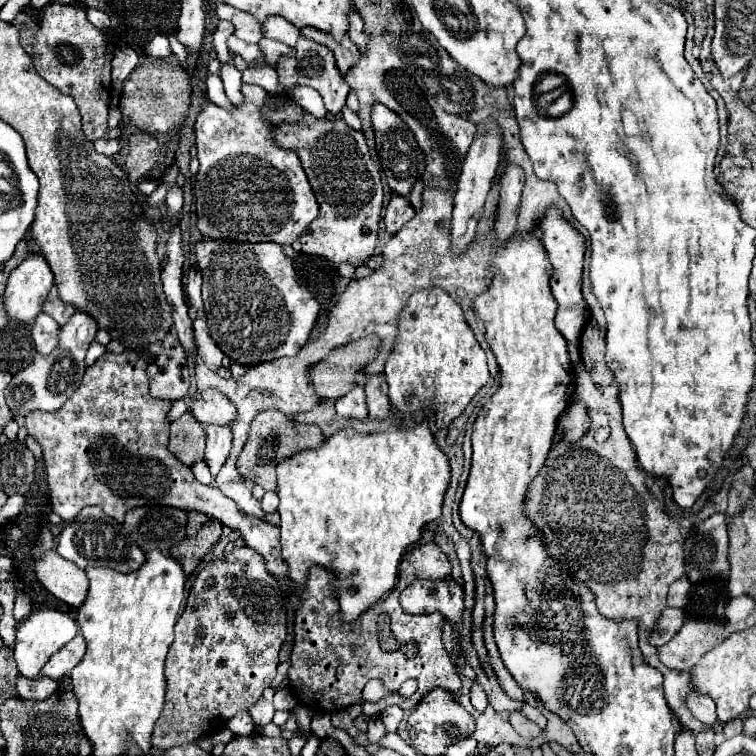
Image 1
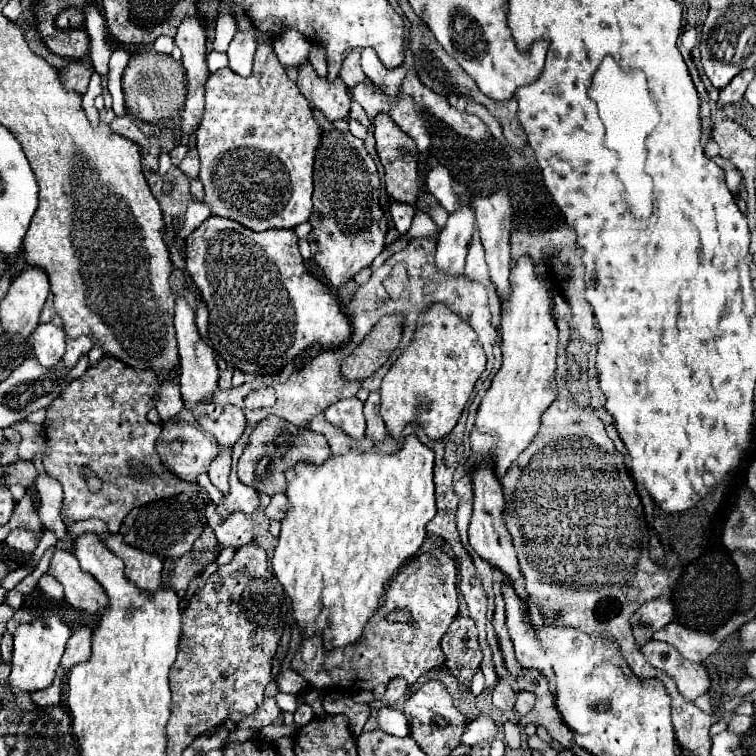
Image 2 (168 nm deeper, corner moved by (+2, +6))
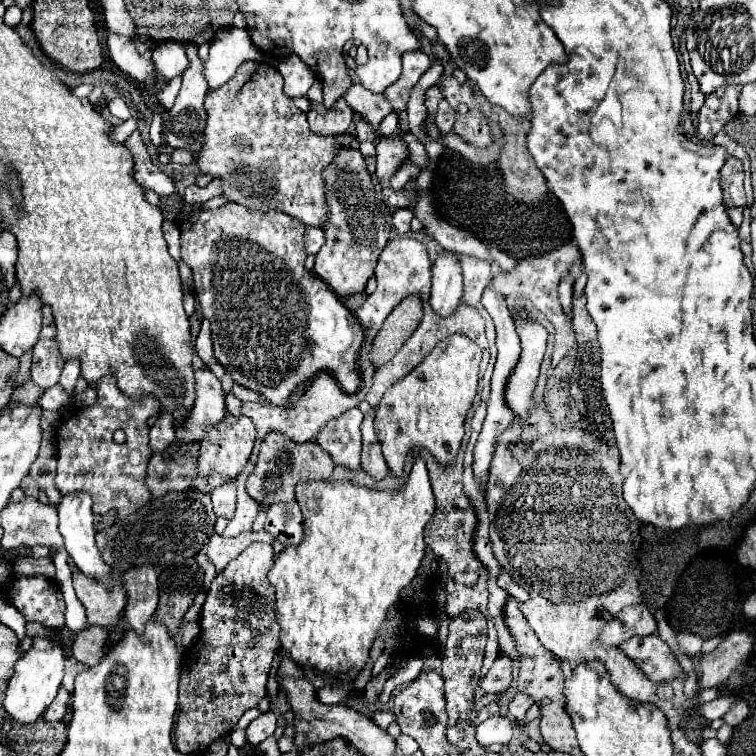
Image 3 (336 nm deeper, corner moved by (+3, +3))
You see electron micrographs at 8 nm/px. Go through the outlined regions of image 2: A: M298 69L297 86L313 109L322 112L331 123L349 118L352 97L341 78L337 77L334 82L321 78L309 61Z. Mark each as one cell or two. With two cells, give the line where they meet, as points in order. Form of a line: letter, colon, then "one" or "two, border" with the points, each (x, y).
A: one

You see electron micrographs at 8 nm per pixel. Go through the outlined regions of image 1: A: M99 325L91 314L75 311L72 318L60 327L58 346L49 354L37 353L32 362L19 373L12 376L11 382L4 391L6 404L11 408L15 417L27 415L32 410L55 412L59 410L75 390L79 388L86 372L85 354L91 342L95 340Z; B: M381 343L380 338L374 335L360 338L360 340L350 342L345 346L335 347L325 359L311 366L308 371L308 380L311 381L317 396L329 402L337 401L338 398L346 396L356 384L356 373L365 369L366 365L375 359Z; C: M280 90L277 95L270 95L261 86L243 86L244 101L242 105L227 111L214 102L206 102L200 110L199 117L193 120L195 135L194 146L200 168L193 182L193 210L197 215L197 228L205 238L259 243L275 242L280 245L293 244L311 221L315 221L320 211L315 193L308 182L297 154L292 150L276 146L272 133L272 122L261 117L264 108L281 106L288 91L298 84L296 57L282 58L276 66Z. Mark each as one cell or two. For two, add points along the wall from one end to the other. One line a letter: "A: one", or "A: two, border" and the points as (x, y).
A: one
B: one
C: one

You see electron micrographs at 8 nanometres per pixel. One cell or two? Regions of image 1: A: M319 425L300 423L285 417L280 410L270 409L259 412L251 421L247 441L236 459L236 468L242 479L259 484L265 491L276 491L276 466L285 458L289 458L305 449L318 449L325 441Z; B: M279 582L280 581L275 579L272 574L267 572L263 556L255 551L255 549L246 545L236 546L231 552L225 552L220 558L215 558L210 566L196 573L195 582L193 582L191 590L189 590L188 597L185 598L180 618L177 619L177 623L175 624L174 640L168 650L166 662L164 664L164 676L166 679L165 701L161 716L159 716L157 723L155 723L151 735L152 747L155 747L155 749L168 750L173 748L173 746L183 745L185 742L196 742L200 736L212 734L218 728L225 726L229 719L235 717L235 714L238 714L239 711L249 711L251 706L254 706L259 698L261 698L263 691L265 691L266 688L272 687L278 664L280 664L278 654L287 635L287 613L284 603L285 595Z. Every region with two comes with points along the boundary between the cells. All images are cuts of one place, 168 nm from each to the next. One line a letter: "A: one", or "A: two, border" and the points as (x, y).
A: one
B: one

